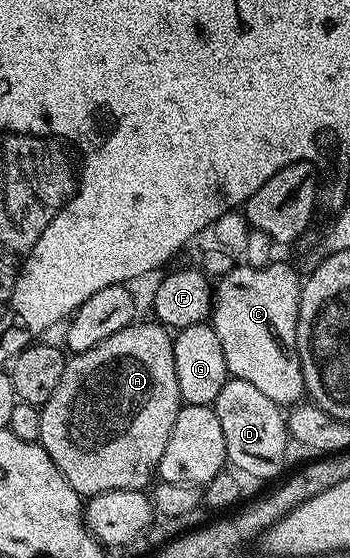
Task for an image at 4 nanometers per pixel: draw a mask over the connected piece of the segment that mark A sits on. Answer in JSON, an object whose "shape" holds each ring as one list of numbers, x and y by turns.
{"shape":[[132,322,125,330,117,330,117,334,105,338,89,350,74,353,68,359,65,374,61,374,61,382,57,385,57,390,53,390,53,398,49,398,49,402,41,405,41,434,38,443,43,445,44,450,49,454,49,458,53,458,53,462,59,467,61,474,65,474,69,486,73,486,73,490,83,498,90,498,109,490,146,489,148,487,146,484,149,483,148,485,150,485,156,475,161,462,161,454,165,454,165,442,169,442,173,422,177,422,181,401,179,399,179,387,177,386,177,370,173,362,175,346,172,333,158,322,150,322,151,324,139,323]]}

